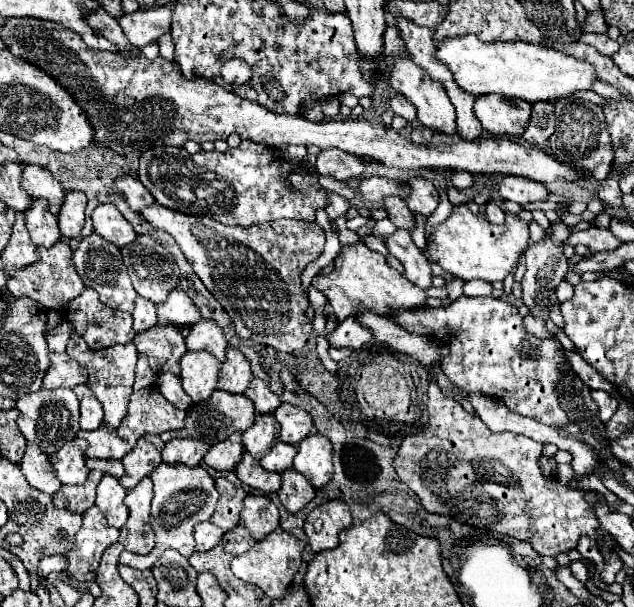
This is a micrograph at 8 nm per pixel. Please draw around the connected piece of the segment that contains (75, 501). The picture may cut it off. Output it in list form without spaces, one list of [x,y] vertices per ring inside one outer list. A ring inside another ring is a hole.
[[[90,471],[86,483],[82,485],[62,485],[60,491],[56,491],[54,505],[58,509],[68,509],[74,513],[84,513],[94,505],[96,499],[96,485],[102,479],[102,471]]]

